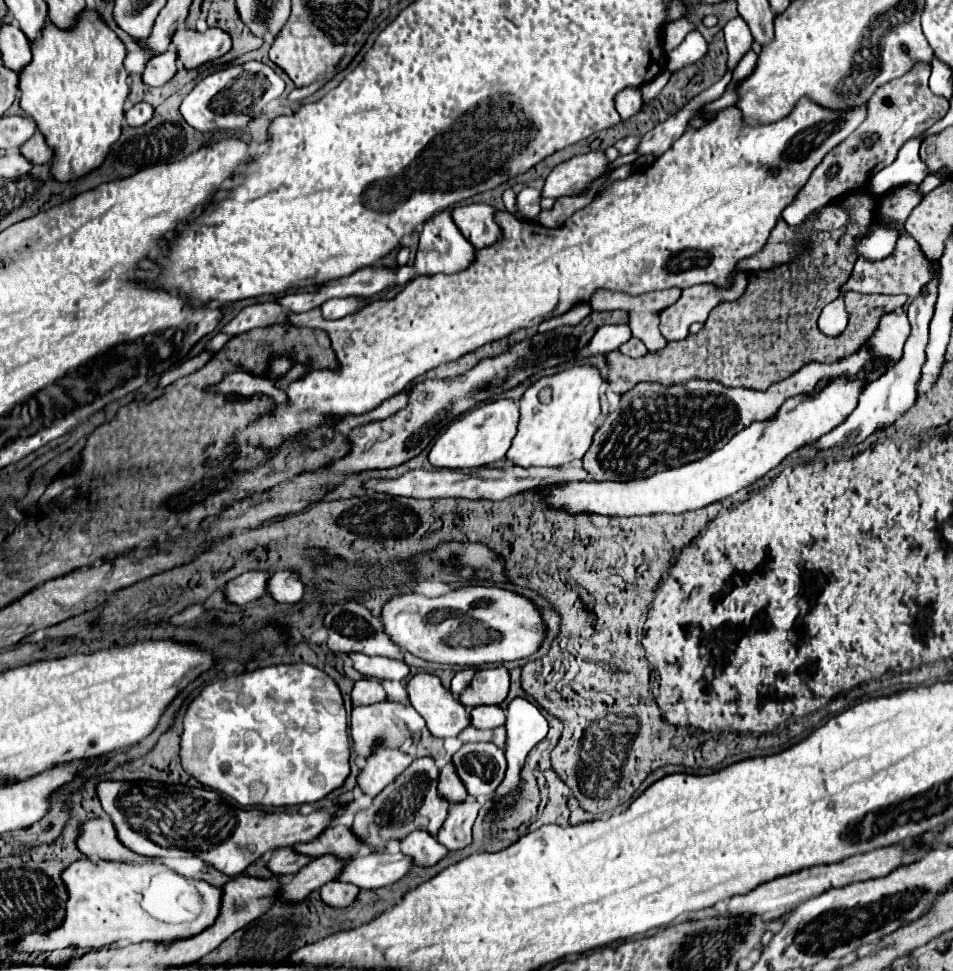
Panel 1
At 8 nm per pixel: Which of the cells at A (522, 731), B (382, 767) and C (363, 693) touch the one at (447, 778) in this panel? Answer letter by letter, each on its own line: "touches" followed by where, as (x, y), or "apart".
A: apart
B: apart
C: apart

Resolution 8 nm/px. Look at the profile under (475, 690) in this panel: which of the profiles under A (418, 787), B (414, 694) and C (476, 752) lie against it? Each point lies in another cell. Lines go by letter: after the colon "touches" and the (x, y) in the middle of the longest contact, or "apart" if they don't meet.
A: apart
B: touches (462, 704)
C: apart

